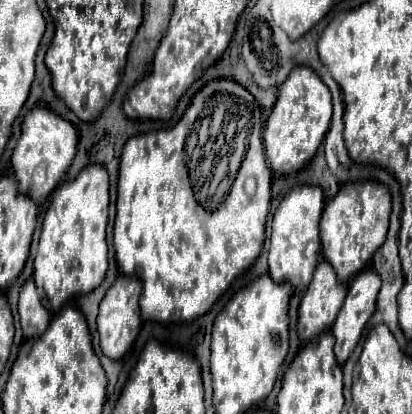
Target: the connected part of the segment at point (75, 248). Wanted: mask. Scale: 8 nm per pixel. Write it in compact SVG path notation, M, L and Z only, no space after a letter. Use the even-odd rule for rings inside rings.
M100 164L86 166L74 180L64 182L52 194L34 260L34 282L46 296L50 312L58 312L72 296L90 294L104 280L108 270L108 204L108 172Z

